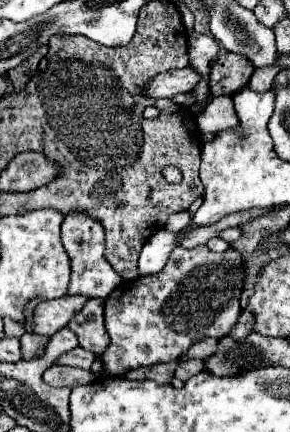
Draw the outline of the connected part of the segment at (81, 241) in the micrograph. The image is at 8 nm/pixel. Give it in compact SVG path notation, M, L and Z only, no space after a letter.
M82 213L66 215L62 223L62 243L72 259L72 279L70 279L66 295L106 299L106 295L110 295L110 291L114 291L114 287L120 285L122 279L104 259L104 227L102 223L98 223L98 219L94 219L92 215L82 215Z

